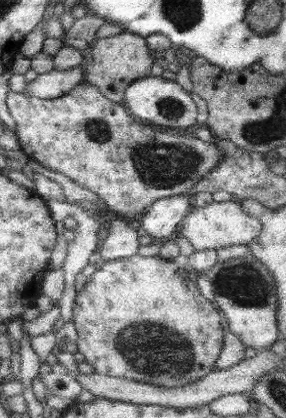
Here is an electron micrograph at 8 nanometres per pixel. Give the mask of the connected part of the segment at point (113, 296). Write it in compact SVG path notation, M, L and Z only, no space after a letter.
M139 254L109 261L105 260L101 267L97 267L97 271L92 275L85 288L80 293L77 293L74 302L73 325L78 333L76 341L77 349L79 353L85 356L85 361L93 366L97 374L133 379L156 386L181 387L203 377L203 375L211 372L213 369L218 369L215 367L215 363L223 347L224 318L221 311L216 307L216 304L202 296L197 283L189 281L186 274L179 270L177 263L173 261L166 260L159 255L145 257Z

